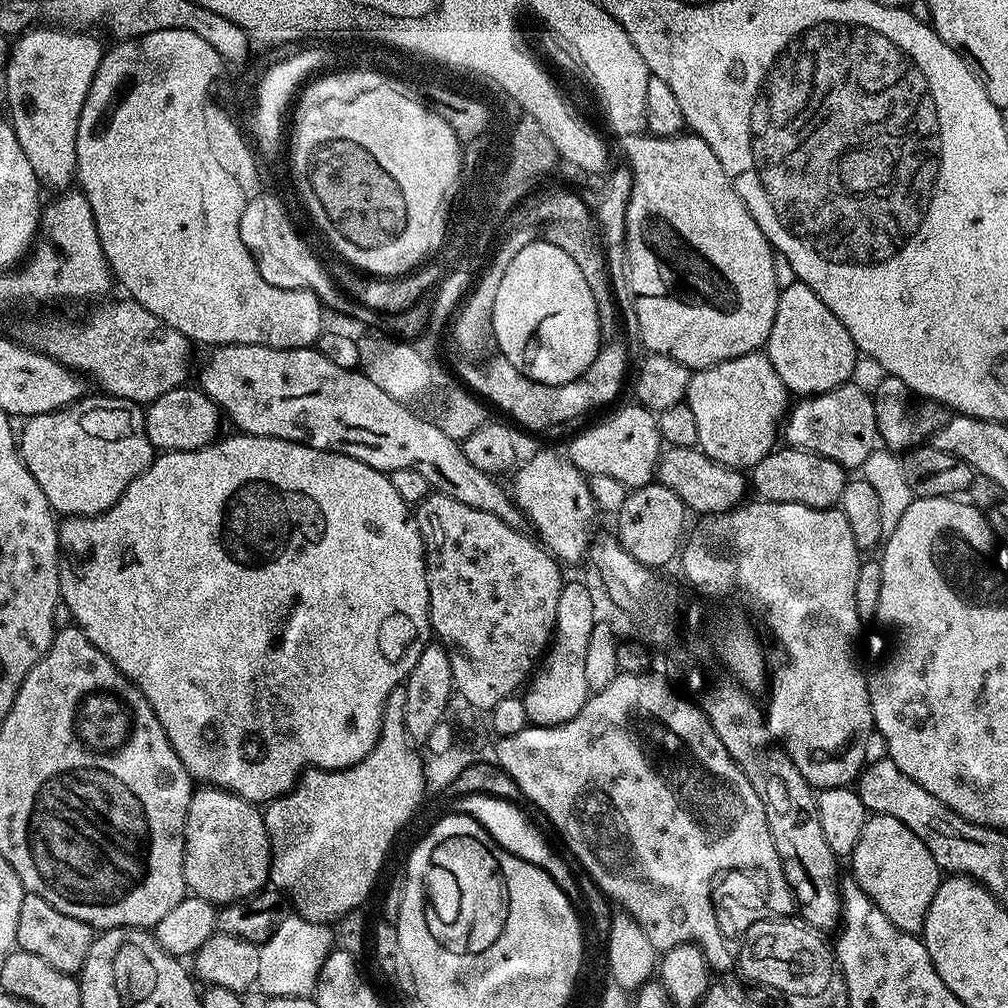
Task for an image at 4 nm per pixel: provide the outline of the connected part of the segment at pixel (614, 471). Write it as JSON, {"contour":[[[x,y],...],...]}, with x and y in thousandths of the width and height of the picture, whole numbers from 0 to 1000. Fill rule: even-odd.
{"contour":[[[630,399],[624,401],[624,405],[613,406],[596,421],[573,430],[563,440],[562,455],[584,473],[604,472],[620,485],[630,486],[648,479],[657,451],[657,438],[650,412]]]}

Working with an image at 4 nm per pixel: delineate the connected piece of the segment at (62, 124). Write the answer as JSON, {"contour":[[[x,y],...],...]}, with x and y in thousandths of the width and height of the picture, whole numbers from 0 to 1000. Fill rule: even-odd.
{"contour":[[[43,26],[35,29],[28,30],[23,33],[24,36],[20,41],[15,41],[14,47],[10,52],[10,59],[6,68],[8,74],[8,107],[12,110],[10,122],[14,133],[18,137],[18,145],[22,145],[22,149],[26,149],[26,157],[30,157],[30,165],[34,165],[34,173],[40,178],[41,184],[45,188],[48,187],[63,187],[66,188],[67,182],[76,178],[75,174],[75,138],[77,137],[77,117],[81,113],[81,105],[85,101],[85,93],[91,84],[91,77],[99,64],[99,58],[101,55],[101,47],[95,41],[96,37],[91,34],[84,34],[82,32],[64,32],[58,28],[45,28]]]}

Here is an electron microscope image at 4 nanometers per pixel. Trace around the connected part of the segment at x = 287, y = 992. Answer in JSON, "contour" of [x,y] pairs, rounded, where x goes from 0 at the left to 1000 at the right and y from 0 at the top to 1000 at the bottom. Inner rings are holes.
{"contour":[[[293,907],[283,908],[278,918],[268,927],[263,937],[257,938],[255,981],[263,984],[263,989],[301,988],[309,989],[313,982],[316,963],[324,948],[331,941],[331,925],[326,918],[312,917]]]}

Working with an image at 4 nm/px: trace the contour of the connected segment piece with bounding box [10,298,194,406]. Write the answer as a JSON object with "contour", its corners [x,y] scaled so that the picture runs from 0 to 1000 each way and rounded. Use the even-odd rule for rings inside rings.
{"contour":[[[122,297],[95,302],[87,311],[60,306],[45,317],[28,317],[25,321],[16,317],[11,336],[23,338],[80,374],[88,373],[101,388],[108,389],[108,394],[146,403],[161,395],[161,391],[188,380],[192,341],[177,327],[153,315],[136,298]]]}

